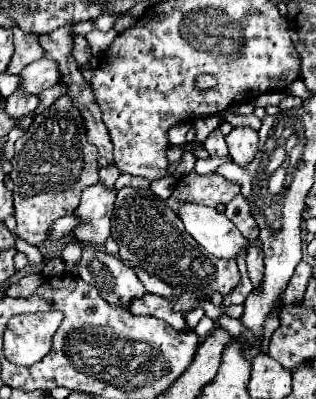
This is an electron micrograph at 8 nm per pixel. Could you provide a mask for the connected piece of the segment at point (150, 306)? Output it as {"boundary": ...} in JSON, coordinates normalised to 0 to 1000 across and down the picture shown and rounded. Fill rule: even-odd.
{"boundary":[[[462,734],[456,744],[418,749],[405,769],[411,769],[411,784],[424,784],[424,789],[481,789],[481,794],[500,794],[500,799],[525,805],[525,810],[544,815],[551,825],[570,825],[570,830],[589,825],[582,789],[544,779],[538,759],[519,754],[519,744],[500,744],[500,739],[475,739],[475,734]]]}

